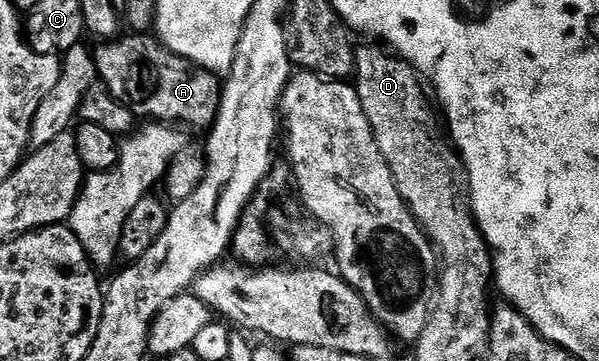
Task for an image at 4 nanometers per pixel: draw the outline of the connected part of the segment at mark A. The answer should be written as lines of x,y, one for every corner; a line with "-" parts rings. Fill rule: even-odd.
128,36
106,40
95,49
93,61
97,65
100,84
134,114
146,113
149,116
146,118
157,123
190,125
202,131
212,129
221,102
222,78
175,55
156,36

